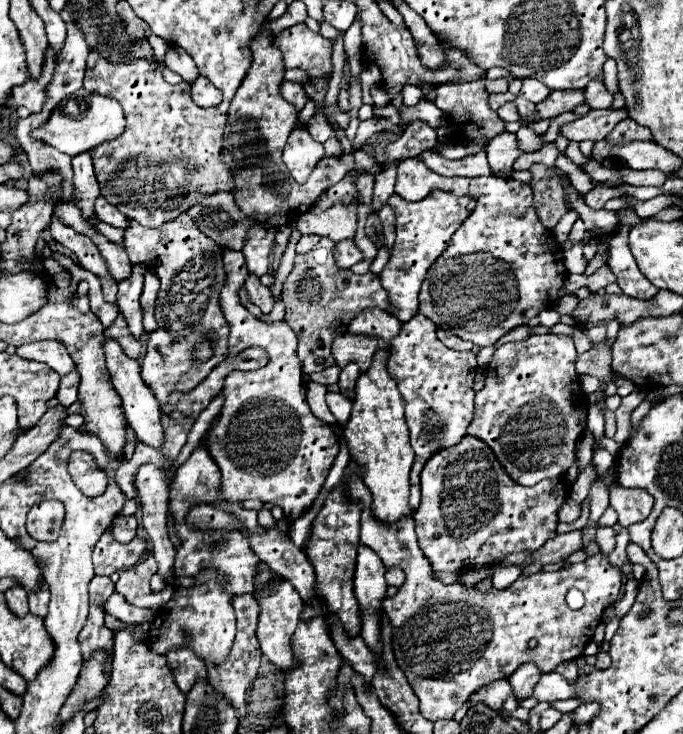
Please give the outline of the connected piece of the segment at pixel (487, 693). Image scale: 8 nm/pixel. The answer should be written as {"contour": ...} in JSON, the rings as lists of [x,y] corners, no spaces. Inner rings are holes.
{"contour":[[[495,680],[495,682],[487,684],[485,688],[473,692],[473,694],[469,696],[469,702],[471,702],[471,706],[477,704],[477,702],[485,702],[489,708],[501,710],[503,702],[505,702],[509,696],[513,696],[513,688],[509,688],[509,682],[507,682],[507,680]]]}

